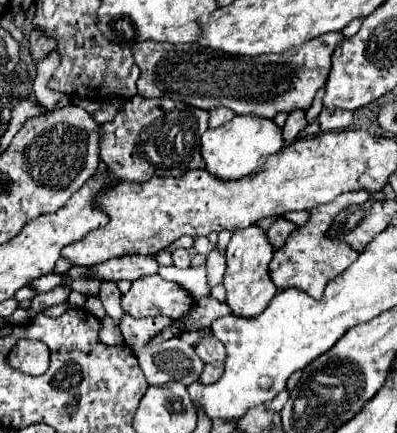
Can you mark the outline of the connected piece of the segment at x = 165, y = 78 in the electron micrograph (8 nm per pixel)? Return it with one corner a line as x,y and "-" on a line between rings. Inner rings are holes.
343,32
323,34
309,40
301,48
293,48
287,54
271,56
227,56
223,52
211,52
195,44
169,44
169,42
143,42
135,44
135,64
141,68
137,80
139,94
145,98
171,96
171,100
183,100
195,108
211,110
227,106
235,114
253,114
259,118
273,118
279,112
307,110
319,88
325,86
331,70
333,48
343,40

